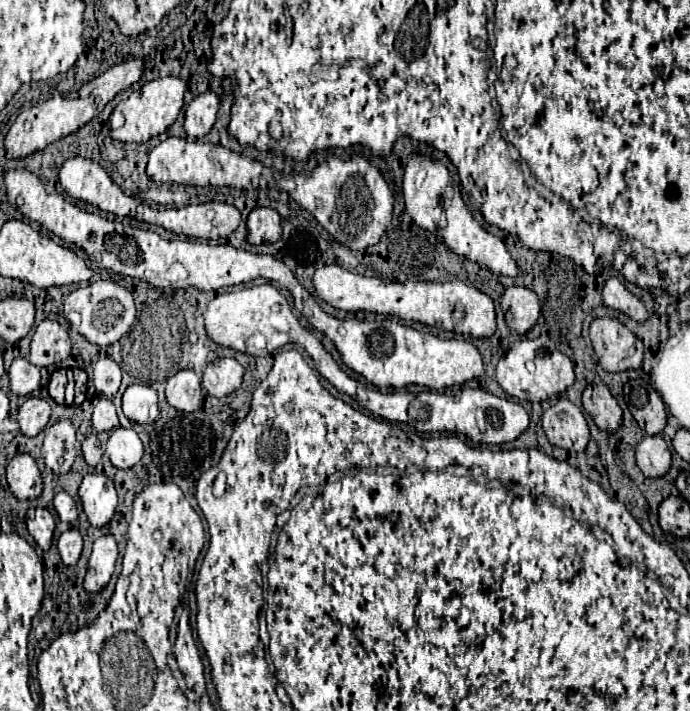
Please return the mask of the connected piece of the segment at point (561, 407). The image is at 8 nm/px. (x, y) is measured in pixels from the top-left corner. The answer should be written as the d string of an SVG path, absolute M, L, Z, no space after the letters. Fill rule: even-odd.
M559 397L543 413L543 431L547 439L567 451L583 451L589 441L589 427L583 411L567 397Z

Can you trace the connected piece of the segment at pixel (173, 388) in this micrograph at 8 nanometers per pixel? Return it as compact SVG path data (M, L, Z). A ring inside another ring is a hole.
M183 369L167 379L165 397L171 407L191 413L199 407L201 401L201 379L193 369Z

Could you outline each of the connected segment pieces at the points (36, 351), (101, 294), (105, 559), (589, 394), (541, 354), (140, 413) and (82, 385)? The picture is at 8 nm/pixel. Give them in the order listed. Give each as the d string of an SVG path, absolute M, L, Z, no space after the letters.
M45 319L37 325L35 335L31 339L29 361L37 367L57 365L71 355L71 339L67 329L63 329L57 321Z
M115 281L89 283L89 285L79 287L67 295L65 319L69 321L71 329L75 329L83 337L87 337L87 341L91 341L99 347L107 347L131 331L131 325L135 321L133 295L129 289L117 285Z
M103 535L93 543L93 553L89 557L89 567L87 575L83 581L83 591L89 595L101 593L115 569L115 559L117 559L117 543L111 535Z
M591 383L583 391L583 409L603 431L615 431L621 425L621 407L605 383Z
M543 333L537 339L527 339L527 337L517 339L499 359L495 367L495 379L505 389L507 395L533 403L533 401L545 401L557 393L567 391L575 381L575 373L571 359L563 355L557 349L557 345Z
M129 385L123 393L123 413L135 423L153 423L159 415L157 391L149 385Z
M73 369L75 375L75 401L73 405L81 405L85 401L85 393L87 393L87 373L83 369Z

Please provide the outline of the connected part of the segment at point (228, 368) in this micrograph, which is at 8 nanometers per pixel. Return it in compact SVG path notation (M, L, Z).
M221 357L217 361L211 361L203 371L203 387L209 391L209 395L223 397L233 393L241 385L243 367L233 357Z

